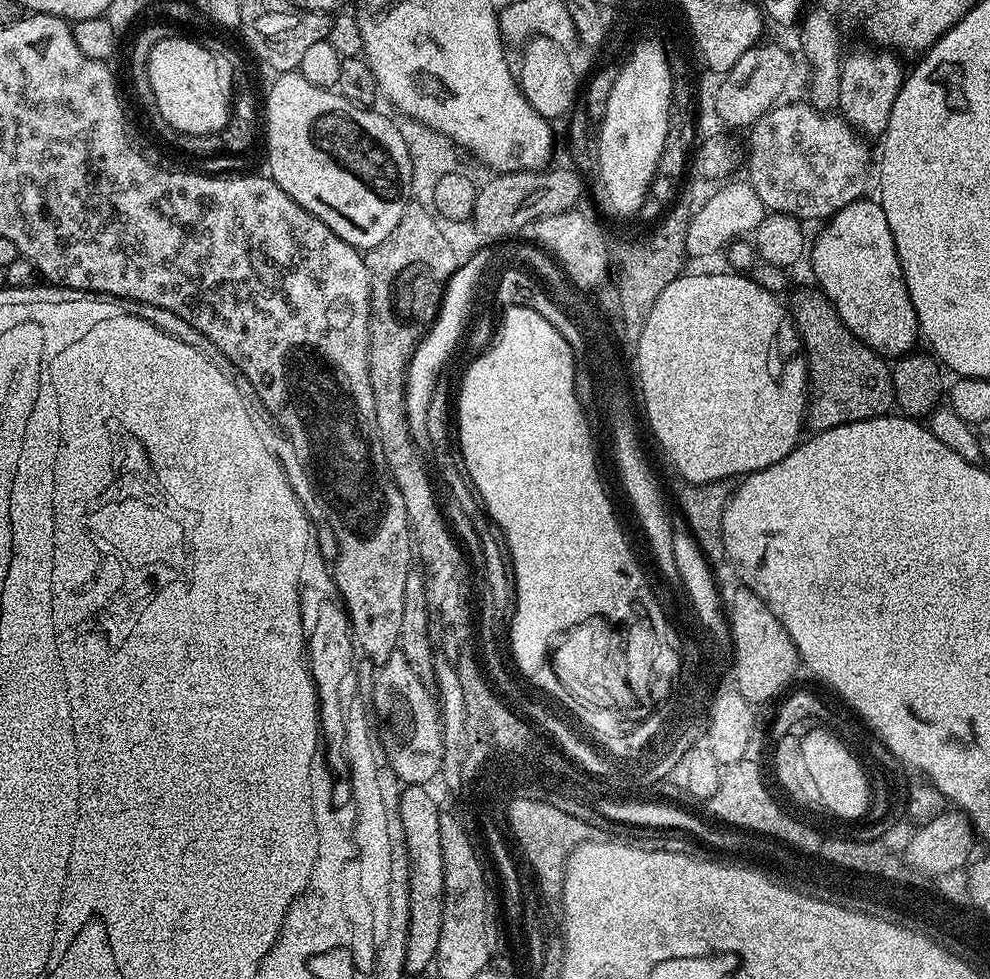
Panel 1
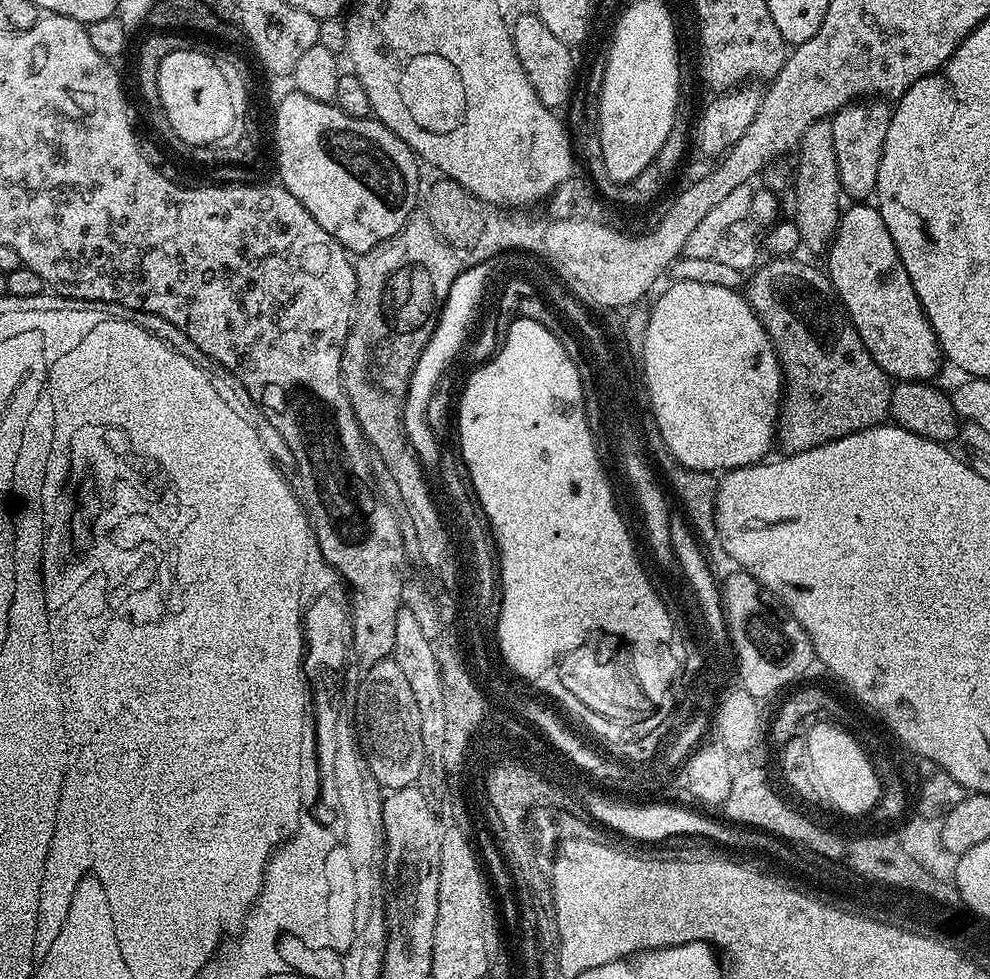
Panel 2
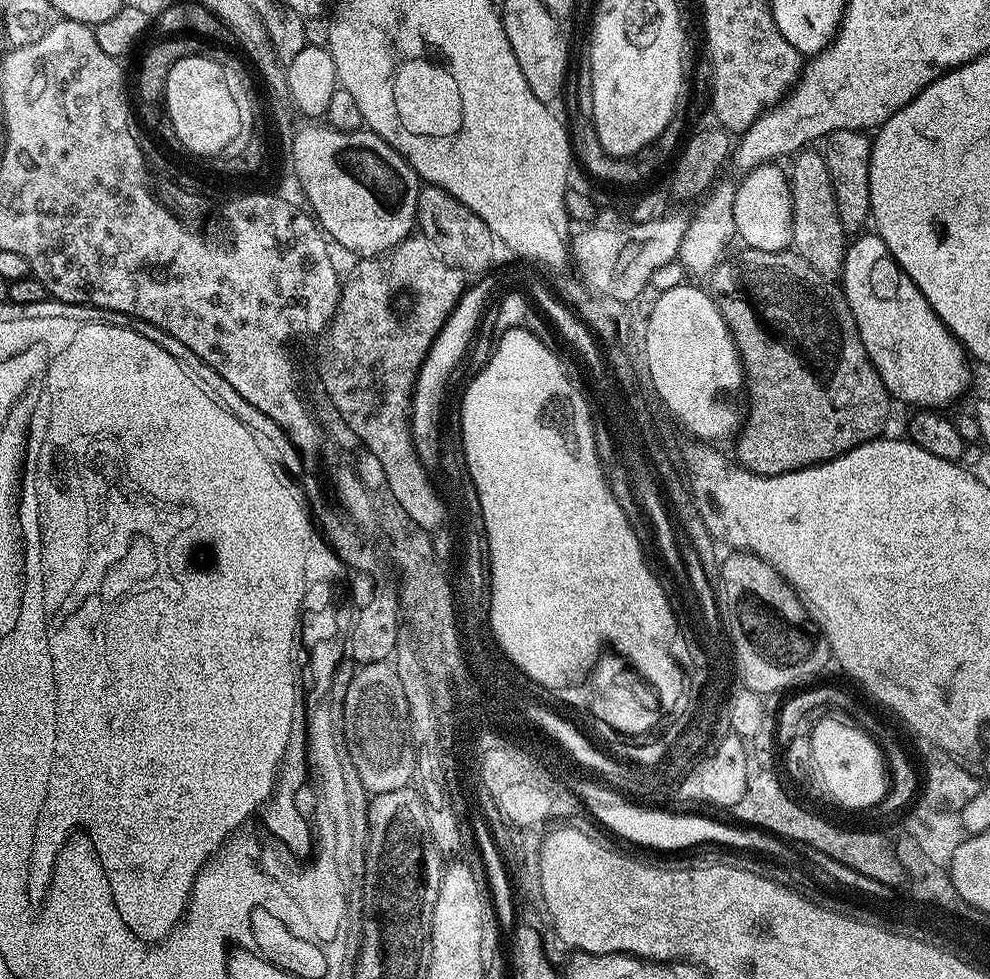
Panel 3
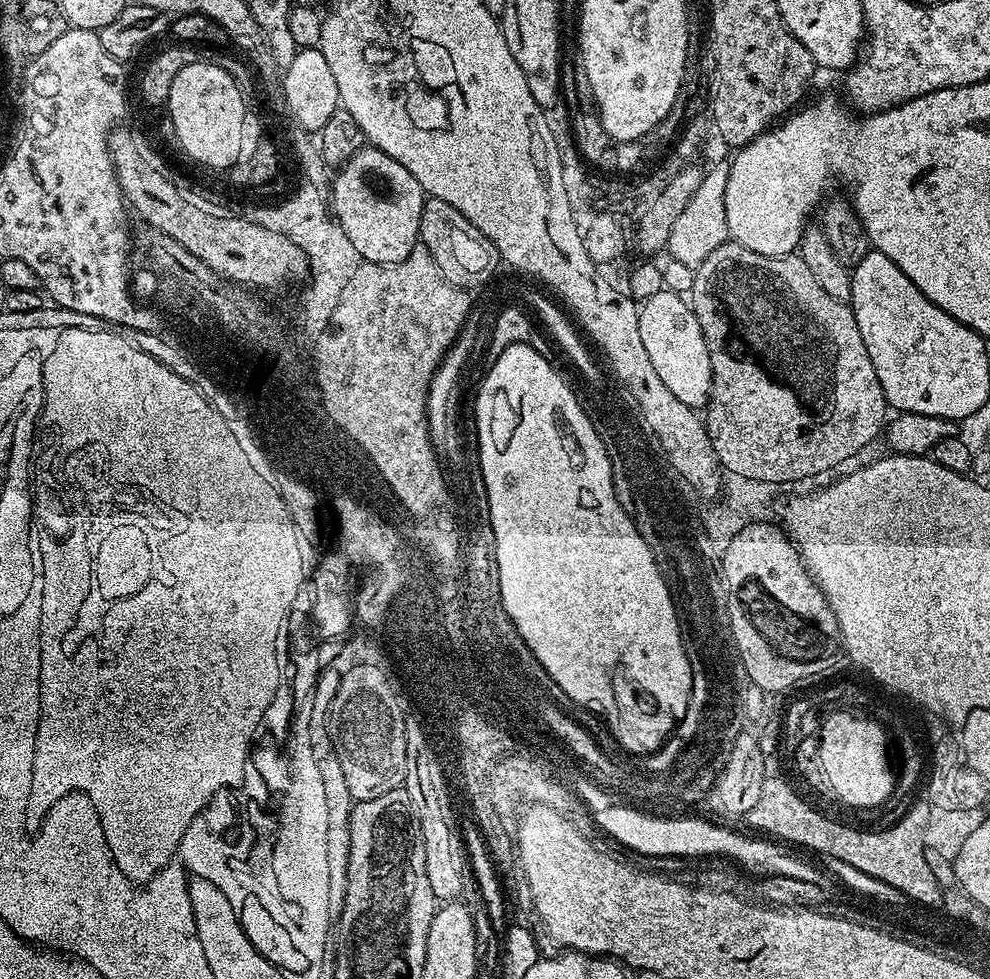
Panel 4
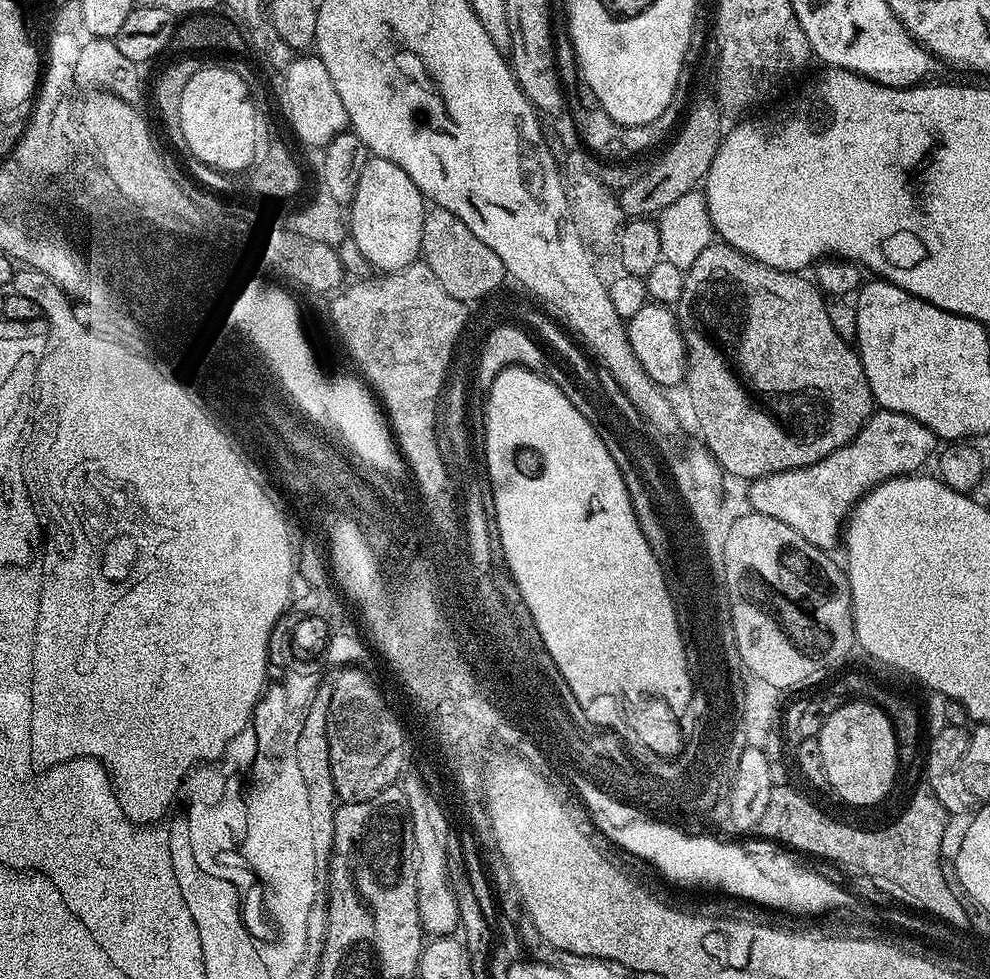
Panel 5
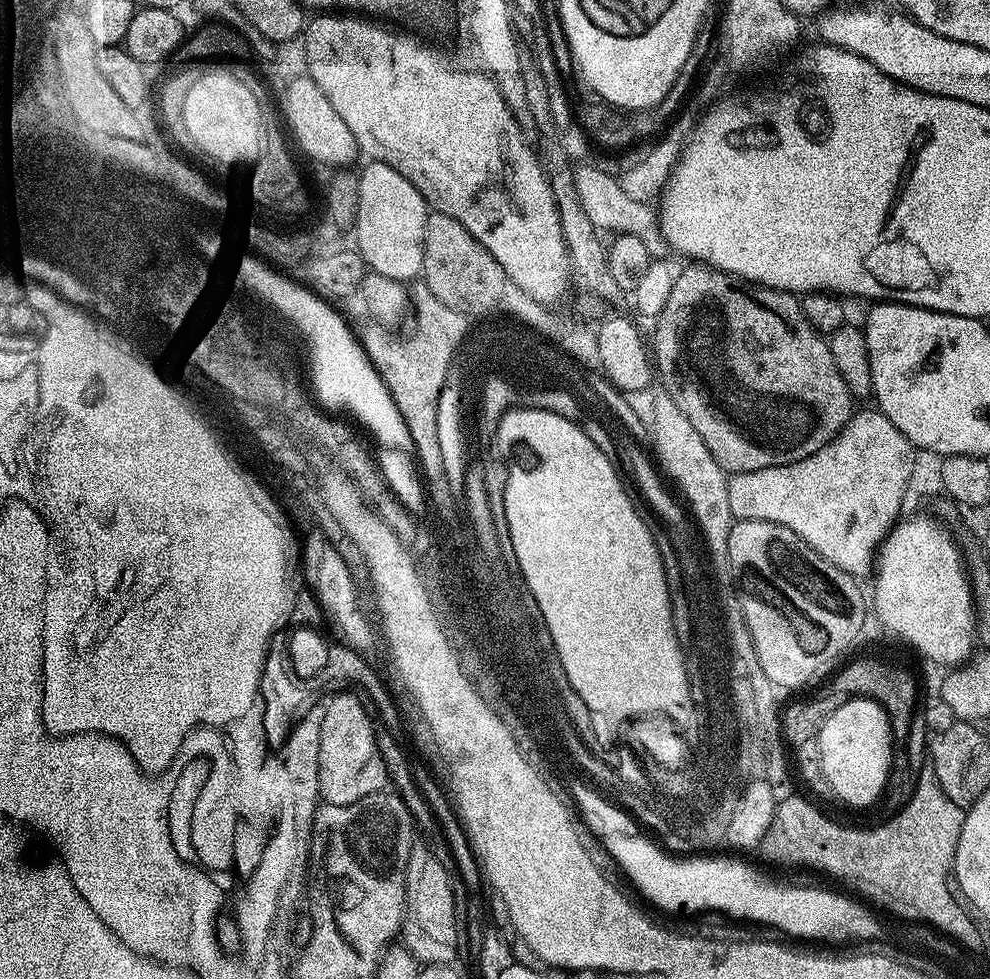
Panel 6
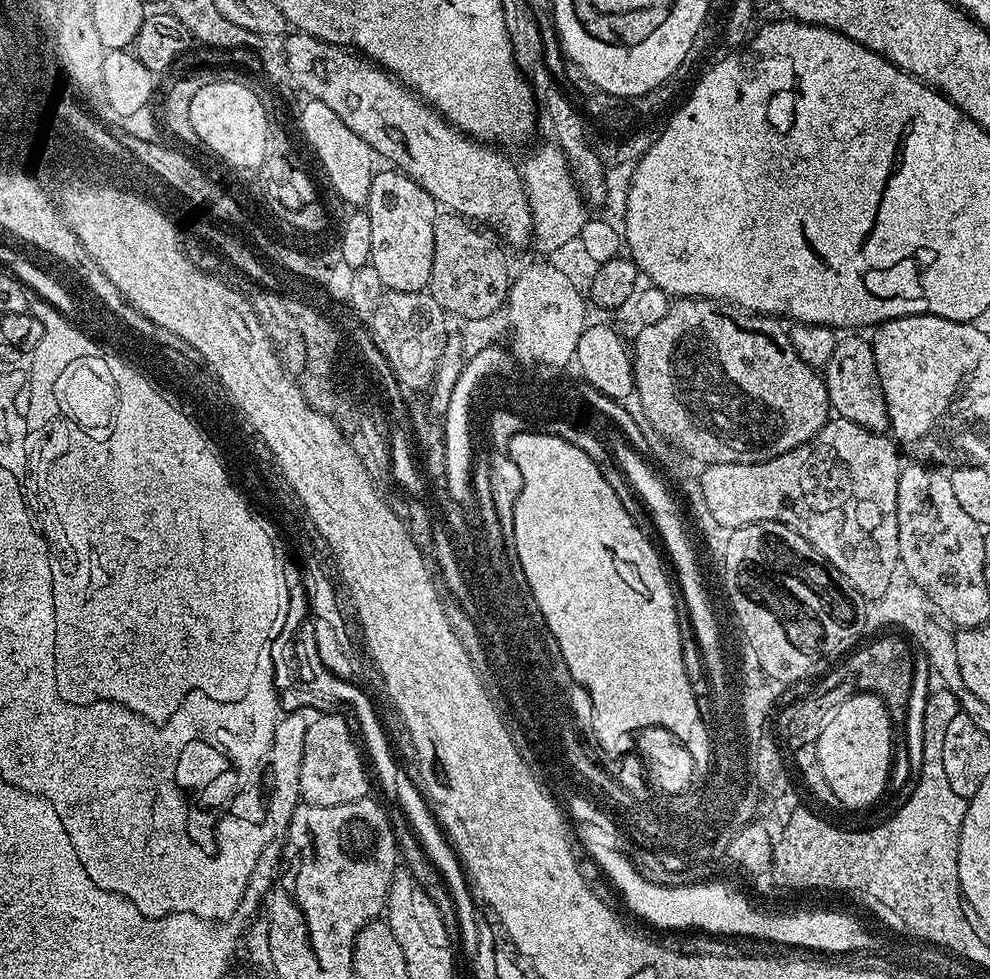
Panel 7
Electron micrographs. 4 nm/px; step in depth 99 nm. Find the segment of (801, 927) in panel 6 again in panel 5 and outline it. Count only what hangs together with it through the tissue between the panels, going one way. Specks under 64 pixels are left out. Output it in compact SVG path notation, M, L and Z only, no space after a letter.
M654 818L650 824L632 824L632 828L622 828L621 832L616 832L612 844L622 842L621 853L629 853L653 864L672 884L693 884L696 888L704 886L708 890L726 888L729 897L737 896L740 900L749 900L764 908L777 908L780 912L812 916L831 908L839 910L849 903L846 889L827 880L822 873L799 864L791 851L775 843L763 838L748 838L744 840L745 844L731 844L731 839L715 840L714 837L712 834L693 834L680 826L676 830L663 828Z

